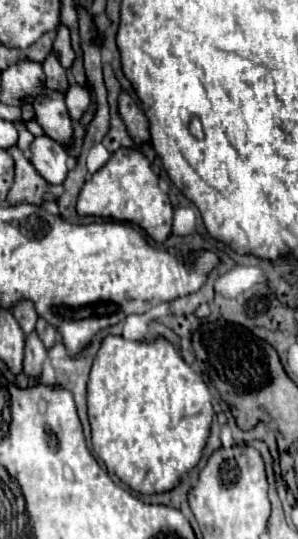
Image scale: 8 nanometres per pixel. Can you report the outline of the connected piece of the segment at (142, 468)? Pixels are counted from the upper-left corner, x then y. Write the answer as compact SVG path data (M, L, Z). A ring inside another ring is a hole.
M106 336L88 380L88 418L94 452L104 460L108 472L116 474L130 490L138 494L170 492L202 458L214 416L210 400L212 394L206 382L182 360L168 340L130 342L122 336Z

